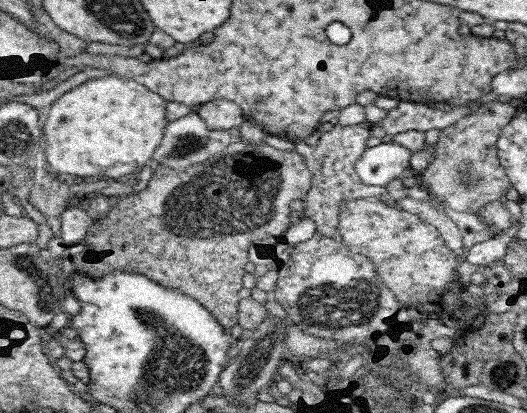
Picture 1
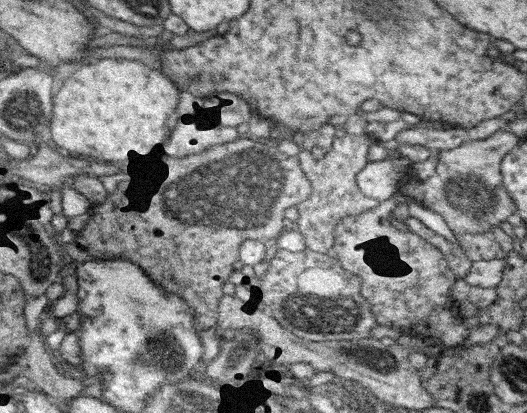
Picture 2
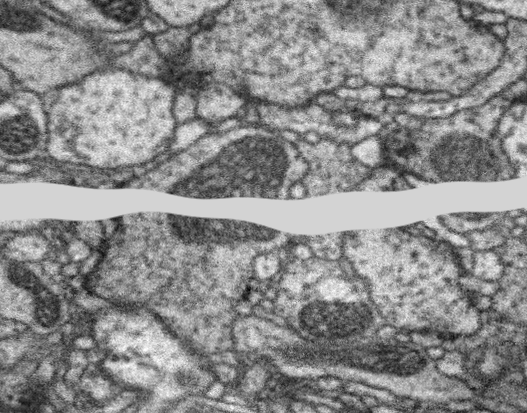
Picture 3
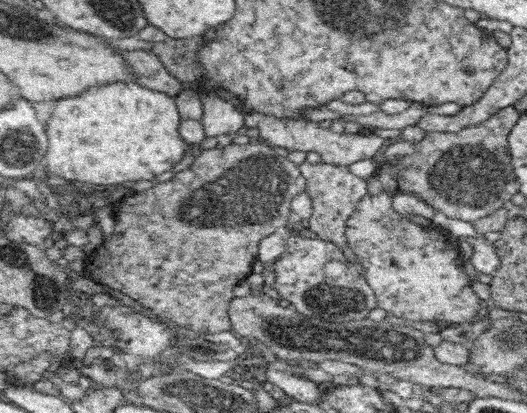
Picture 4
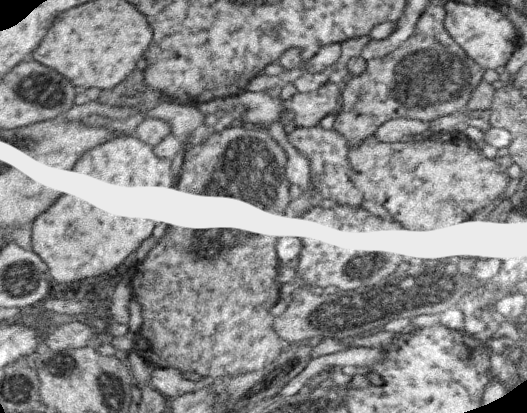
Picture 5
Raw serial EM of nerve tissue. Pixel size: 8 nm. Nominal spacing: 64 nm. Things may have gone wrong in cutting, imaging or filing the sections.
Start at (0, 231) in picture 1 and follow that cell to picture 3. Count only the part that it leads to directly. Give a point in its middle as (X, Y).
(28, 247)

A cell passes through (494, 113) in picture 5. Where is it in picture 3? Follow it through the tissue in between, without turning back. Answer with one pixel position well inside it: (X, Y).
(515, 300)

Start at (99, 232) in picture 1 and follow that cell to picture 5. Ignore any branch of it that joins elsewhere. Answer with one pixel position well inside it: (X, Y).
(206, 291)

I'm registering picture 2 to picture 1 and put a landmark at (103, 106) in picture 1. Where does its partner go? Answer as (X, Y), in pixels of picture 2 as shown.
(114, 87)

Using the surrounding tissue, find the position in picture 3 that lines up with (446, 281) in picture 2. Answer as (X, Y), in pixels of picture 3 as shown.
(452, 275)

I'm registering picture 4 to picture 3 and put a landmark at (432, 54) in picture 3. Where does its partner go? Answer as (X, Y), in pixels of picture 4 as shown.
(437, 64)

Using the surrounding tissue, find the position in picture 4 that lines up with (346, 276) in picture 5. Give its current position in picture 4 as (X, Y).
(310, 299)

